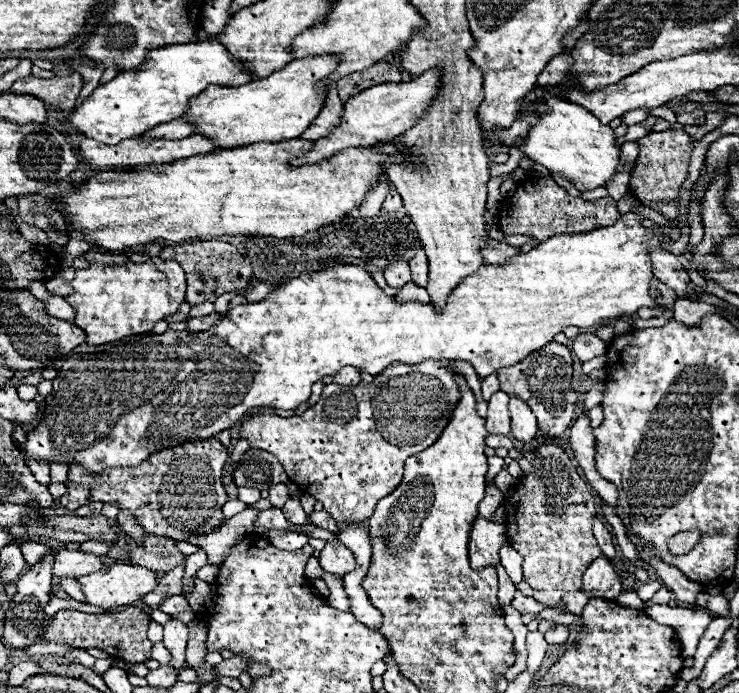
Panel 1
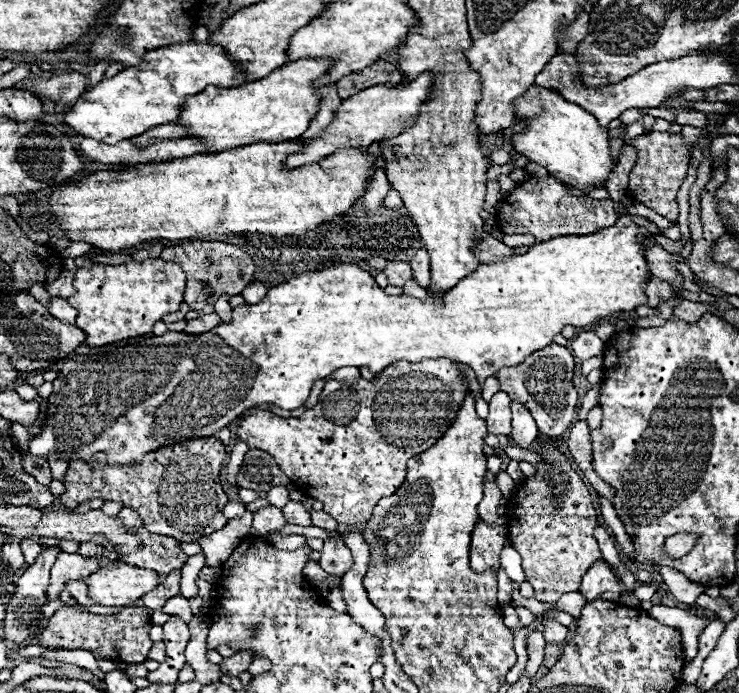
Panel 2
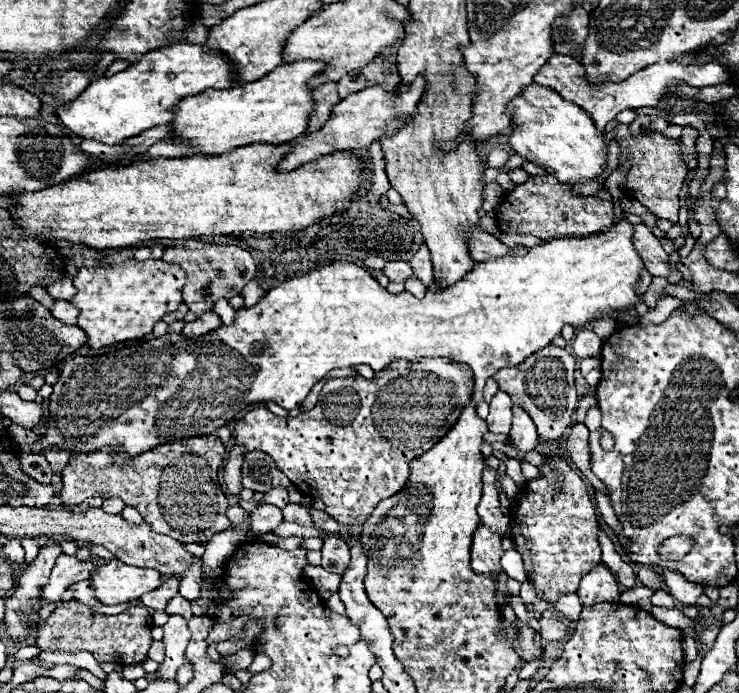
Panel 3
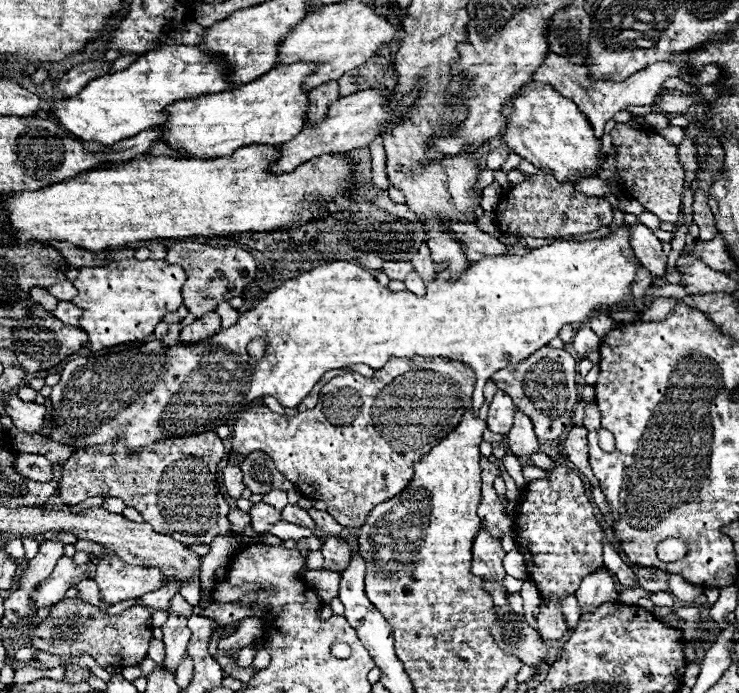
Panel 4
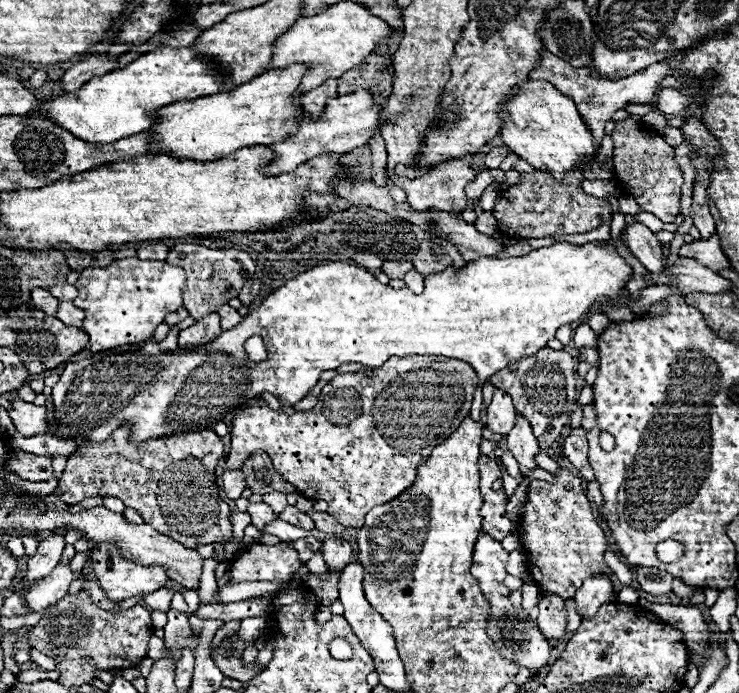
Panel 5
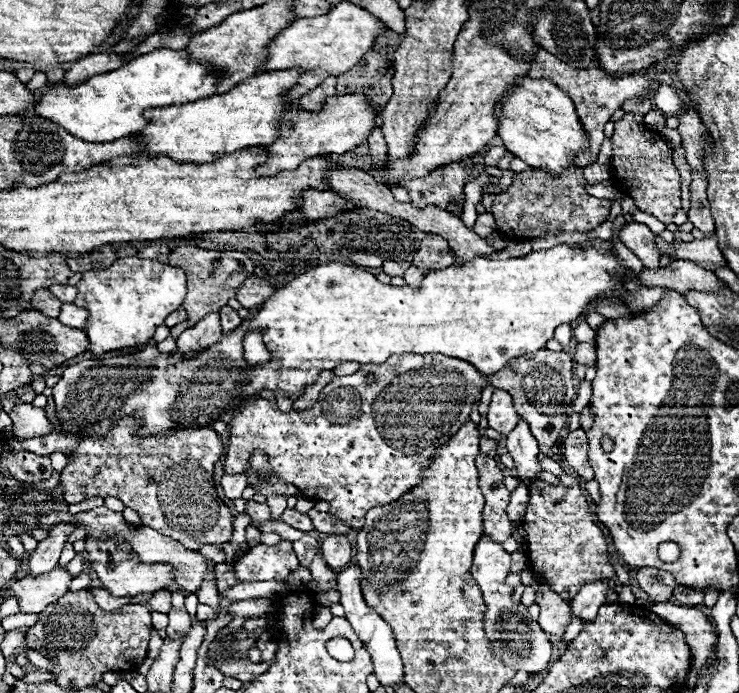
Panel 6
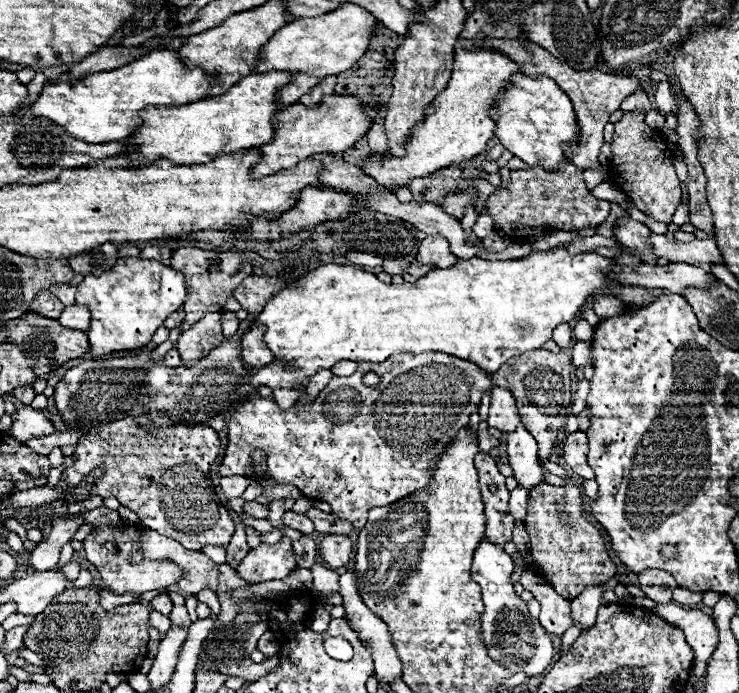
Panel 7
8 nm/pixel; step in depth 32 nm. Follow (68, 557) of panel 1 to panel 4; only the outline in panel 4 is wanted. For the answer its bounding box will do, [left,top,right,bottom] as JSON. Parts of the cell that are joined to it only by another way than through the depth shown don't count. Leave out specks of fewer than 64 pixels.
[32,556,94,608]

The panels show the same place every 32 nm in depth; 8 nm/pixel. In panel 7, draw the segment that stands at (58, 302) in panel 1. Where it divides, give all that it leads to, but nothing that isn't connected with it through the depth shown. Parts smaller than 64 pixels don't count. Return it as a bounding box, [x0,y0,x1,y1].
[60,306,90,330]

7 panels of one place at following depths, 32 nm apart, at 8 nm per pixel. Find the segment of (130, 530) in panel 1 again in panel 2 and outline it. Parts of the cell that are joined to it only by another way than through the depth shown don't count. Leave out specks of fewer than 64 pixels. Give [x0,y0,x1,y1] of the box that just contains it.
[118,508,142,530]

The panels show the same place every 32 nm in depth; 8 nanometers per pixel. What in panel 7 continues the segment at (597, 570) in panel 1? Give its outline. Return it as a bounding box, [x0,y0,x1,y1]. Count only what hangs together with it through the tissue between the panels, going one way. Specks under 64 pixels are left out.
[572,584,602,628]

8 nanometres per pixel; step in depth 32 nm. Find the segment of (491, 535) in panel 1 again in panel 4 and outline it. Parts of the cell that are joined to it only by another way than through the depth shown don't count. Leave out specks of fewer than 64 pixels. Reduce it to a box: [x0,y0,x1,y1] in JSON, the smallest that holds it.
[472,528,510,618]

